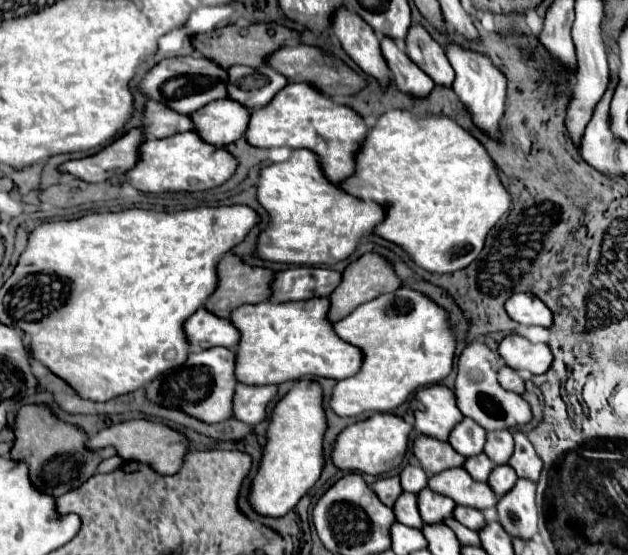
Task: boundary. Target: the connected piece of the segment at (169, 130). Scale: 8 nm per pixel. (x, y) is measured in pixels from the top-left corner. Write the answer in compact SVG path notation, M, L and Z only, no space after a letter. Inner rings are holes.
M146 101L144 119L146 119L146 123L142 125L142 133L146 139L150 139L150 137L164 139L164 137L194 129L188 115L180 115L158 101Z

